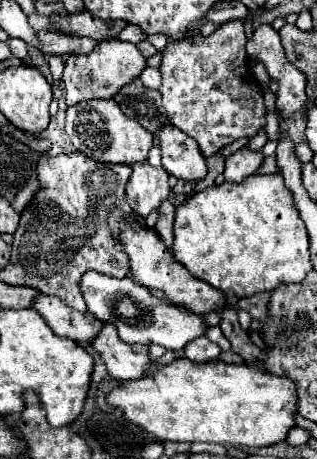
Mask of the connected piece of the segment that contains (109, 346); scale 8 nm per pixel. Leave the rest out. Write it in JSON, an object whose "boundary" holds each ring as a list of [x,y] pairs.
{"boundary":[[[102,323],[90,345],[102,357],[112,379],[138,379],[152,363],[148,359],[148,347],[122,343],[114,323]]]}

